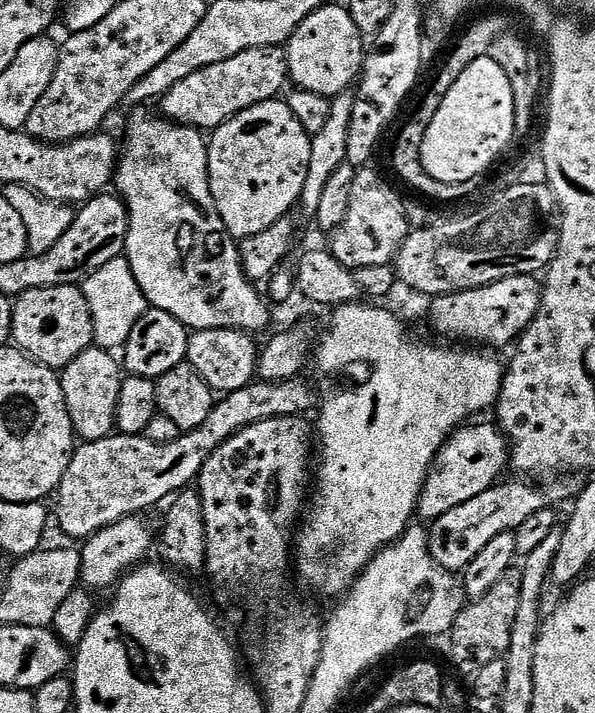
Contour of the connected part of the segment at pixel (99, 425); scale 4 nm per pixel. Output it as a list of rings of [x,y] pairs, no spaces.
[[[91,346],[78,354],[64,369],[60,381],[70,410],[70,422],[81,441],[106,439],[117,427],[116,411],[125,377],[122,364],[111,351]]]

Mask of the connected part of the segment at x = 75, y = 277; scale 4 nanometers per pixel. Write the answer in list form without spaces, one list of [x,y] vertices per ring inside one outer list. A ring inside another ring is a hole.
[[[98,195],[79,205],[78,211],[73,215],[70,230],[60,235],[46,254],[29,255],[10,265],[13,297],[20,297],[22,293],[38,290],[39,287],[79,285],[90,274],[102,270],[106,262],[114,262],[114,258],[125,255],[126,238],[130,234],[128,208],[119,195],[108,195]]]

